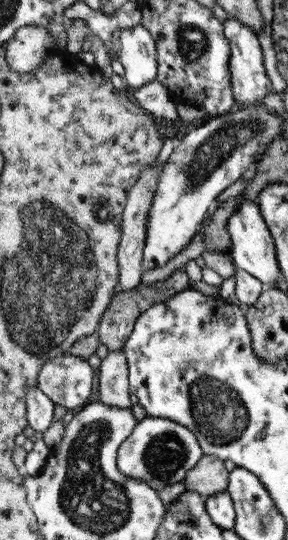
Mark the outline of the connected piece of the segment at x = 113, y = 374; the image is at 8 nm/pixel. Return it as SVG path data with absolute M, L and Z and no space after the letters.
M124 349L109 351L96 372L99 402L110 407L132 408L128 374L128 359Z

